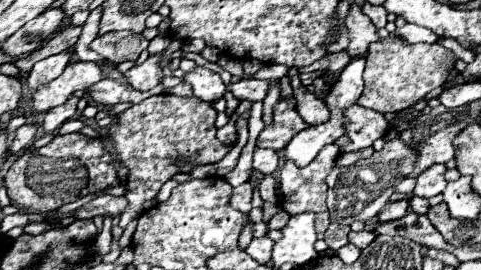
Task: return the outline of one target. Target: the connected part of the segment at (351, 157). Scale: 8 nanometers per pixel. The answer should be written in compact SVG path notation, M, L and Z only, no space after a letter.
M364 148L364 150L356 150L356 152L344 152L336 158L336 166L352 166L356 164L358 160L364 160L364 158L370 158L374 154L372 148Z

